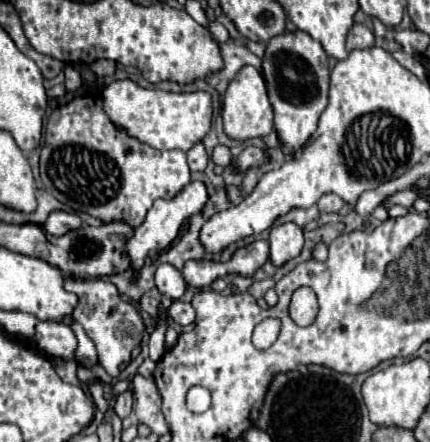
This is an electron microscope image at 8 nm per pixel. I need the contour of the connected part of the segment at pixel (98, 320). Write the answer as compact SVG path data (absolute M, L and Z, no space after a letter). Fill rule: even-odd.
M65 279L65 289L79 297L79 303L73 311L73 319L83 325L89 339L95 343L99 363L105 367L105 371L111 377L117 377L119 375L119 365L129 361L133 347L137 347L141 343L145 325L143 325L143 319L141 319L139 311L129 301L121 299L117 287L111 281L103 281L103 279L93 279L93 281Z

